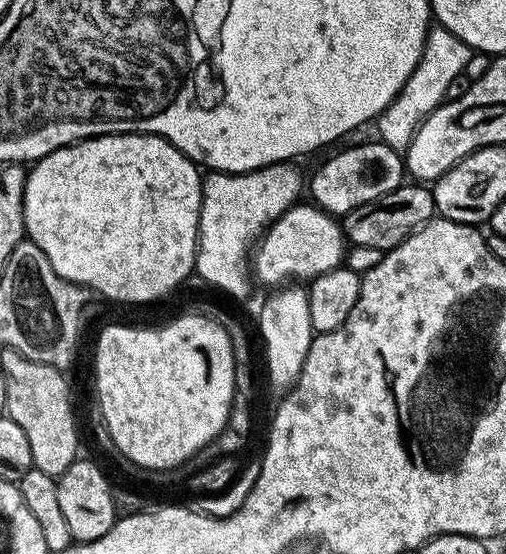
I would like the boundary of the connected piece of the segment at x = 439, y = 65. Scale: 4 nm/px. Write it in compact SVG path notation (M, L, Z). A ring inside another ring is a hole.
M440 25L429 28L429 36L423 49L423 57L419 59L419 65L415 65L415 73L407 77L407 85L399 89L395 101L387 105L387 109L378 115L375 120L375 128L379 134L380 142L386 143L391 149L406 152L415 137L417 130L423 125L423 121L429 114L446 102L445 94L455 77L464 75L465 66L469 60L471 49L455 33Z

